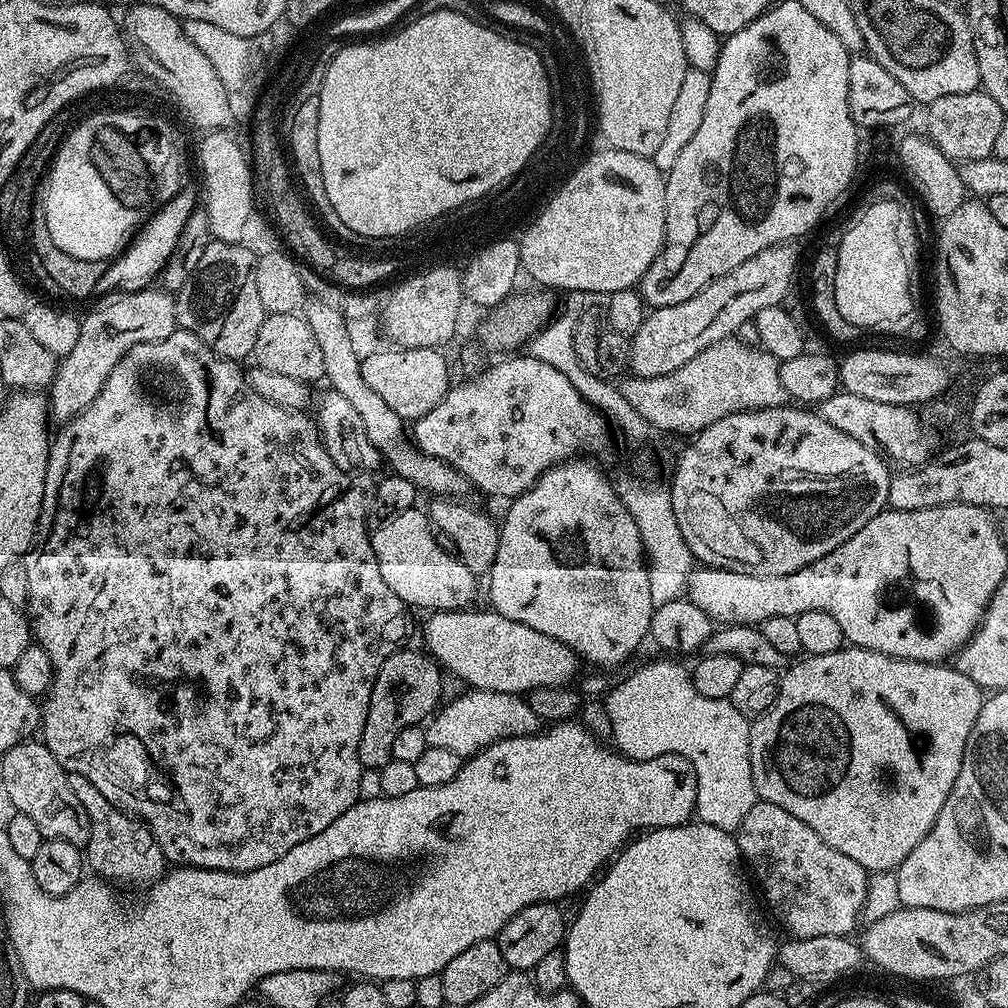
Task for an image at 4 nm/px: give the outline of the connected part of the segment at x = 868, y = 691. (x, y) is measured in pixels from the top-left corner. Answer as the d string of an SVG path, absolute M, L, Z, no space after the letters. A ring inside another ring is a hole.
M845 646L830 654L805 655L793 664L796 664L793 668L788 666L783 669L774 706L763 716L753 719L750 724L750 766L757 797L765 804L790 810L794 818L802 818L802 822L806 822L806 826L810 826L810 830L814 830L814 834L822 838L822 842L830 842L834 850L842 850L846 858L854 858L854 862L858 862L858 866L862 866L869 874L891 872L899 868L901 862L910 854L910 850L914 850L914 846L918 846L918 842L922 842L926 834L930 834L958 778L966 742L974 730L974 722L985 702L985 693L974 682L970 682L966 674L947 663L927 664L917 660L899 660L881 652L855 646Z

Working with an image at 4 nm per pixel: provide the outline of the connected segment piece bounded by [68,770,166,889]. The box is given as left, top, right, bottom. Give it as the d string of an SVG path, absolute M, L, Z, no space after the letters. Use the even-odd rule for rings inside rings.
M74 770L68 772L70 790L78 802L86 810L90 818L90 838L86 845L86 864L92 868L97 877L103 878L113 885L125 884L128 888L144 888L156 883L166 871L164 851L158 846L158 842L152 836L147 823L139 819L131 820L124 813L119 812L108 801L108 796L88 776L83 776ZM140 823L140 824L139 824ZM88 851L88 852L87 852Z

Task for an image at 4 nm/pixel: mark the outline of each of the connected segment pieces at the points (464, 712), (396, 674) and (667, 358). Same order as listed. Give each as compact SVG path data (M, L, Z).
M478 688L464 690L461 696L454 697L448 705L446 704L427 721L424 728L426 742L428 746L442 747L462 758L477 756L482 749L506 738L532 736L542 728L538 714L534 714L527 699L520 694Z
M408 646L401 647L399 652L390 654L390 658L382 662L382 670L378 670L378 678L370 694L370 710L366 714L366 726L362 726L362 738L358 742L358 758L364 768L384 770L387 764L391 765L395 736L401 730L406 730L406 726L423 725L437 711L441 703L440 695L444 692L444 680L440 677L442 669L431 655L421 652L411 652Z
M791 243L774 244L771 248L754 254L754 258L746 258L734 270L730 270L725 276L717 280L711 280L706 287L694 298L686 298L686 302L678 302L678 306L666 306L665 308L653 308L645 315L638 334L630 337L630 351L628 362L631 375L642 378L658 378L668 376L674 370L686 366L694 354L702 354L706 346L710 346L719 340L727 340L735 337L736 332L744 323L755 321L756 315L767 308L775 308L783 305L784 296L793 287L792 279L796 276L796 252Z

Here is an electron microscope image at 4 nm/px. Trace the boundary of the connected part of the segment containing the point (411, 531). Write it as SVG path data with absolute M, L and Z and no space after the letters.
M419 507L406 510L406 514L398 514L398 518L386 522L386 526L375 529L371 533L371 538L372 549L378 558L380 580L385 588L394 590L394 594L398 594L398 598L402 598L404 604L411 606L413 609L428 608L427 610L438 612L464 610L471 605L468 603L476 596L477 573L470 571L447 547L444 549L436 541L438 536L434 531L432 521L428 519L427 511L421 510Z

